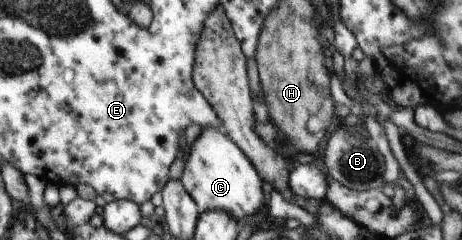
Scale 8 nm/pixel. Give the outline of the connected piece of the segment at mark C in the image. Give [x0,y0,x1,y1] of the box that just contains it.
[180,128,263,224]

